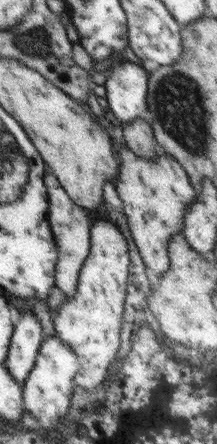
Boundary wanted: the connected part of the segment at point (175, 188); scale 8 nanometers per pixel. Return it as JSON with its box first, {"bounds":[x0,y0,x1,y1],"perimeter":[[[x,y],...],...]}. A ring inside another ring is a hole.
{"bounds":[113,146,197,277],"perimeter":[[[119,146],[118,150],[119,178],[113,184],[123,204],[121,212],[126,217],[142,262],[159,277],[168,266],[169,238],[182,233],[182,218],[185,217],[187,206],[194,202],[197,195],[193,193],[183,167],[179,167],[179,163],[161,147],[158,147],[152,160],[135,155],[127,146]]]}

